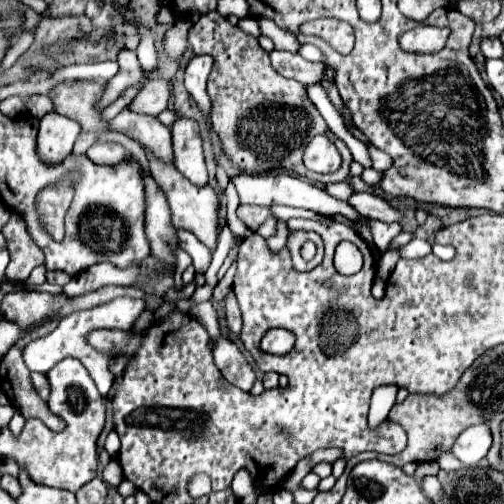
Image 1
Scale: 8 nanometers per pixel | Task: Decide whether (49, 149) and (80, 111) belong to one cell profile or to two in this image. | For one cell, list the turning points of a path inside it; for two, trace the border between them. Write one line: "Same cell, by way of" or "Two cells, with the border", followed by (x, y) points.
Two cells, with the border (56, 112), (80, 123), (80, 137), (74, 144), (73, 153)

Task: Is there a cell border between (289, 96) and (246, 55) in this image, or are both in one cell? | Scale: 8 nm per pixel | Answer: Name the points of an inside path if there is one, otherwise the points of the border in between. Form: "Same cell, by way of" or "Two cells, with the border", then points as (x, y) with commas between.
Same cell, by way of (271, 75)

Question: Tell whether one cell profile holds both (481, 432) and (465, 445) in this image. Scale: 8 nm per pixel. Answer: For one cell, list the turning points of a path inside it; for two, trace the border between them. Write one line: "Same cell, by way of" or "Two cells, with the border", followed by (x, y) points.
Same cell, by way of (471, 437)

